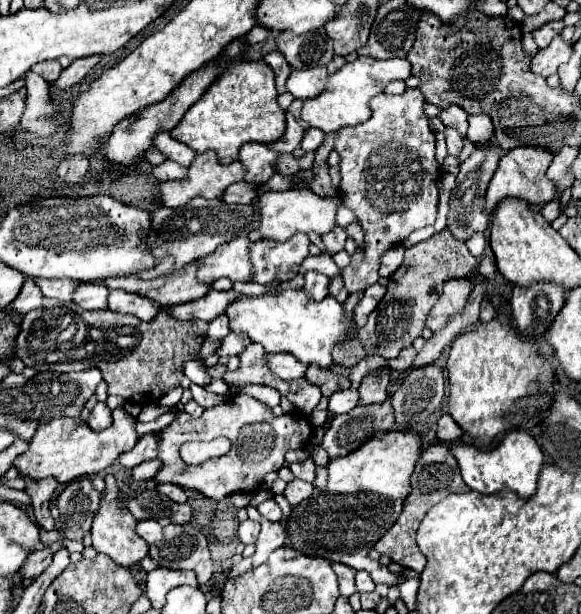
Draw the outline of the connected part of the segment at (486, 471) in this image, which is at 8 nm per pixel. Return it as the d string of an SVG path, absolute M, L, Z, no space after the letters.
M510 432L494 450L482 452L476 450L474 446L466 446L466 444L456 444L450 446L458 466L460 466L460 474L464 478L464 482L470 486L470 490L476 490L480 494L496 494L500 490L512 490L516 492L520 498L528 500L536 494L536 484L538 484L538 476L544 464L544 456L540 446L536 444L536 440L526 434L526 432Z

